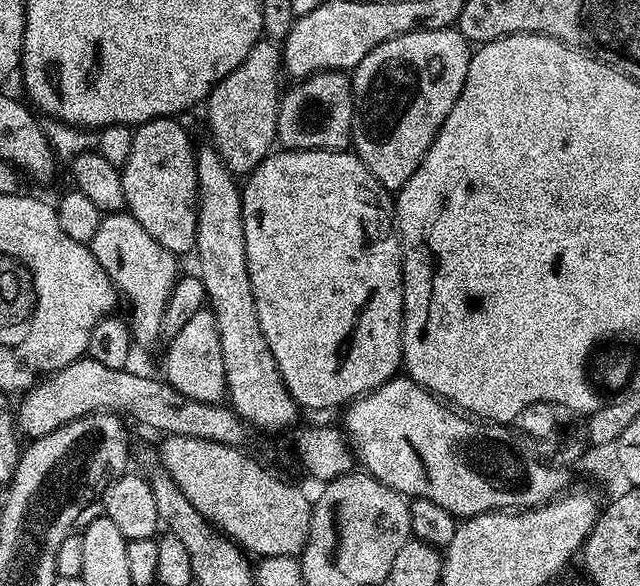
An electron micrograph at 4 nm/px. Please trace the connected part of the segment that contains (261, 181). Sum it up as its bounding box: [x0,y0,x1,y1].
[241,148,403,409]

